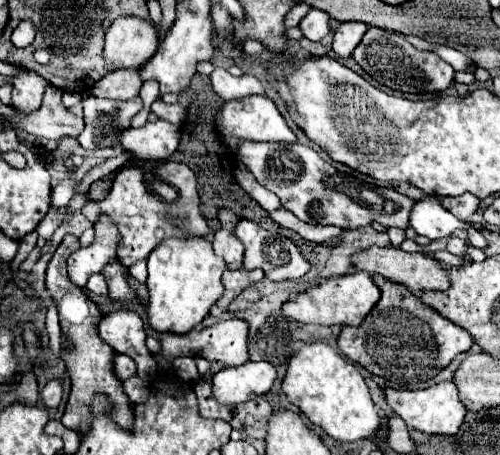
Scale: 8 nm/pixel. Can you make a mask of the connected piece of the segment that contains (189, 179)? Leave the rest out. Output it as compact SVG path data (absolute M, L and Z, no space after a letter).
M162 162L154 168L154 176L162 178L164 182L172 184L178 192L178 198L174 202L166 202L150 192L148 178L152 176L152 170L144 166L126 166L122 168L116 178L110 194L102 202L88 202L84 206L84 216L90 222L96 222L102 216L110 216L110 222L118 226L122 242L118 242L118 260L130 268L138 260L146 260L148 254L158 246L158 242L166 238L188 238L188 236L210 236L210 228L206 220L200 214L200 196L196 192L196 176L186 164L178 162Z

